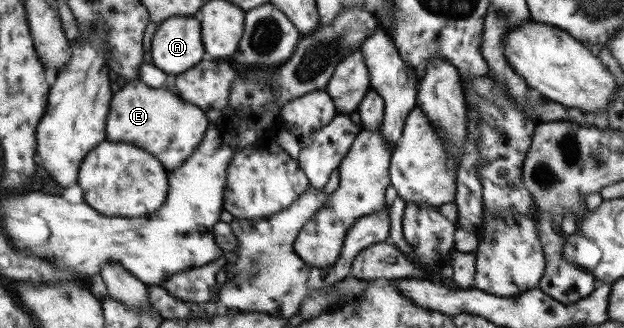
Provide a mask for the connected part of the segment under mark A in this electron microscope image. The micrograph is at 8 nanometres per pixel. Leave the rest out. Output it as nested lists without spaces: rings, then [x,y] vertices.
[[[171,16],[158,24],[150,42],[151,64],[167,74],[179,74],[203,58],[199,22]]]

